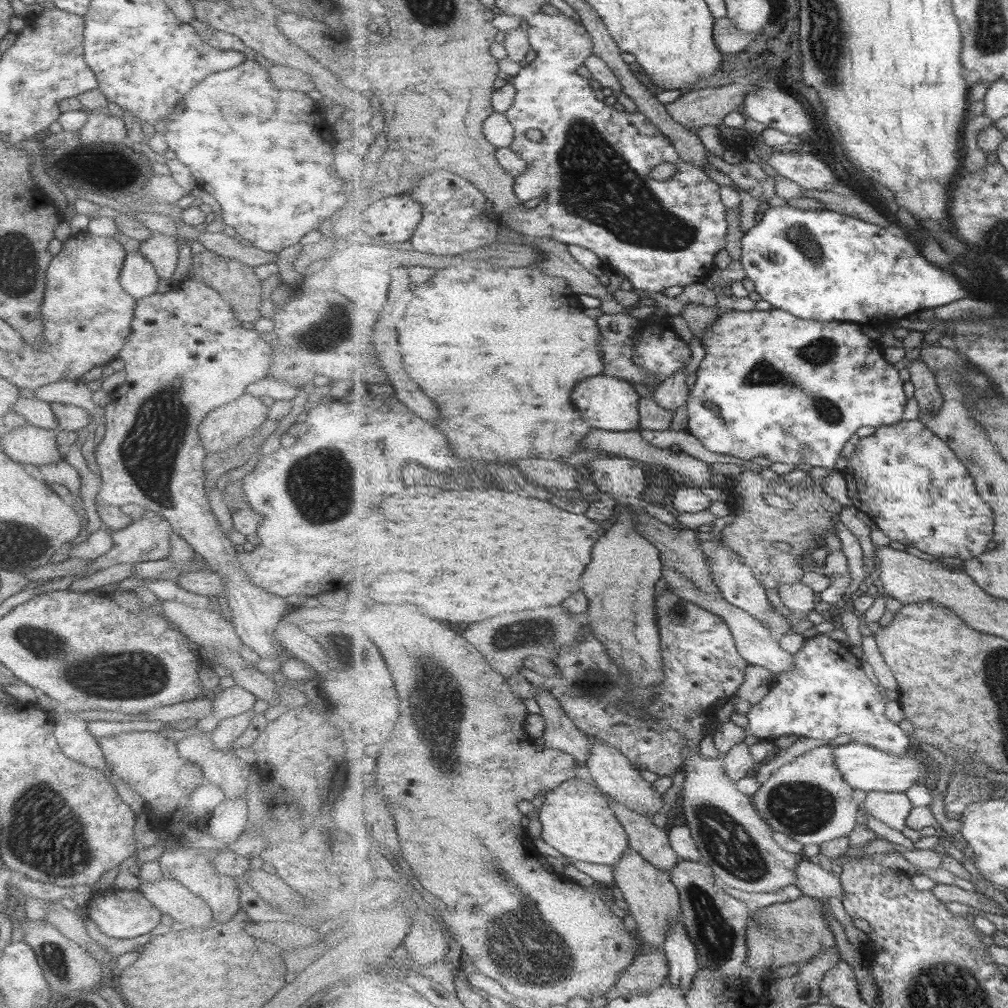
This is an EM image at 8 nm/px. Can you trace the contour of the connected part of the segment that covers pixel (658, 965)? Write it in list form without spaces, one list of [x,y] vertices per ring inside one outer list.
[[[665,951],[640,954],[633,966],[624,972],[617,987],[607,995],[609,1001],[628,996],[639,996],[663,988],[670,980],[671,966]]]

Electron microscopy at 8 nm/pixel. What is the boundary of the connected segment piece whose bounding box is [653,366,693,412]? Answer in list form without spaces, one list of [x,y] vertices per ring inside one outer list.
[[[686,366],[682,368],[682,371],[678,371],[678,374],[672,375],[670,379],[666,379],[664,383],[660,384],[656,388],[653,398],[660,403],[660,406],[675,412],[680,406],[689,404],[692,391],[688,384],[688,368]]]

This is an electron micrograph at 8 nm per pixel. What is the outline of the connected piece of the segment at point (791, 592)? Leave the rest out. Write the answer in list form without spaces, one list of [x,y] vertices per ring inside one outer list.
[[[806,583],[782,584],[778,588],[783,604],[796,616],[796,623],[804,622],[808,619],[808,614],[816,606],[816,591]]]

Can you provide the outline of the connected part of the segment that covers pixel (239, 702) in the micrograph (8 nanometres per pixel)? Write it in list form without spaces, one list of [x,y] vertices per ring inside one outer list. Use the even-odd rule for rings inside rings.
[[[238,685],[222,689],[212,700],[210,716],[198,719],[196,728],[210,734],[222,719],[233,718],[252,709],[256,700],[257,696]]]

